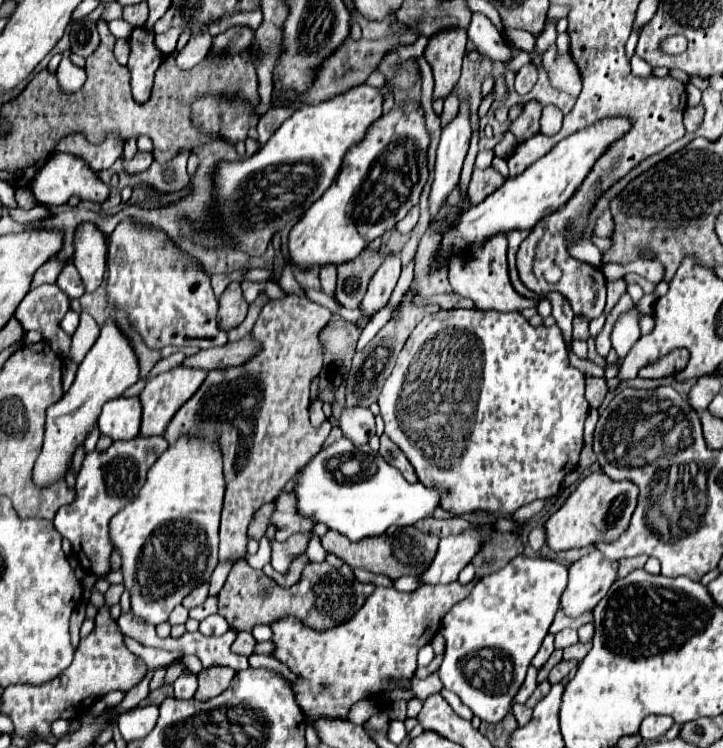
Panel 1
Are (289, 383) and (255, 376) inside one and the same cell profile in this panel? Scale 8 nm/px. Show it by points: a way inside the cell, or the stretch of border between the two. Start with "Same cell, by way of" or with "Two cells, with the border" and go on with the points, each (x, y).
Same cell, by way of (284, 381)

